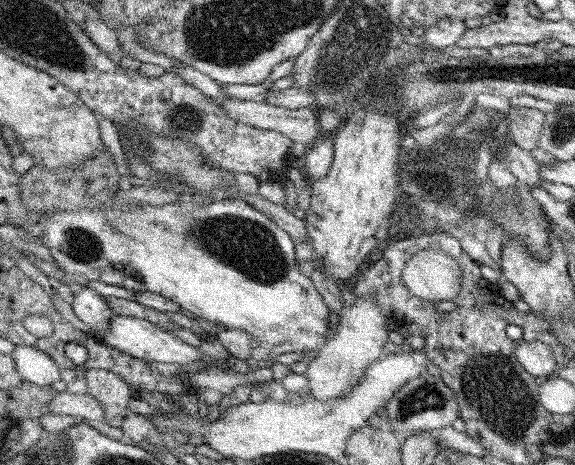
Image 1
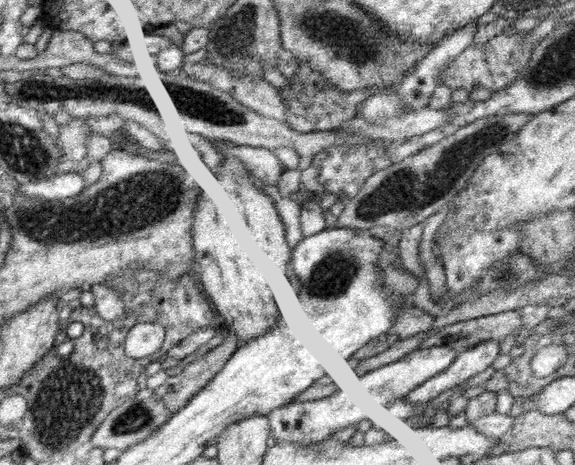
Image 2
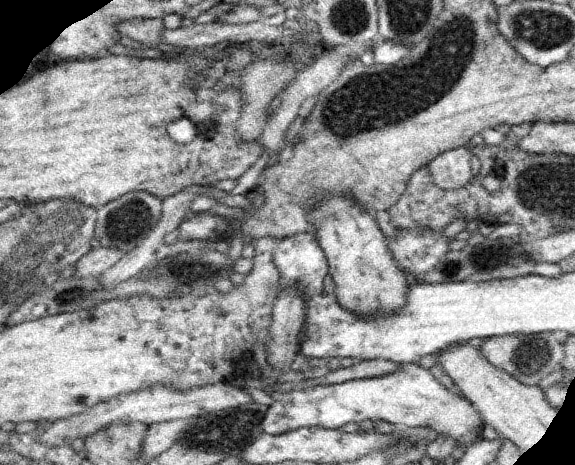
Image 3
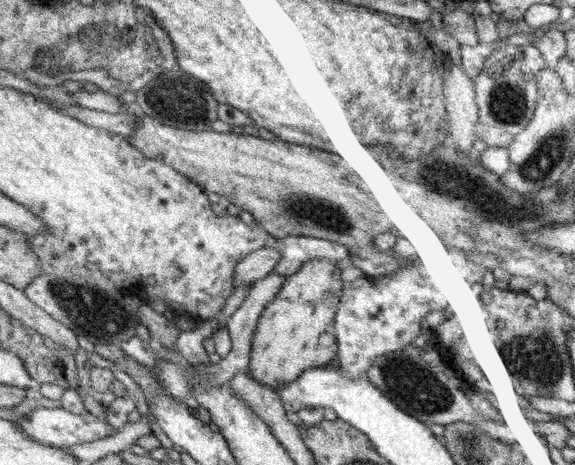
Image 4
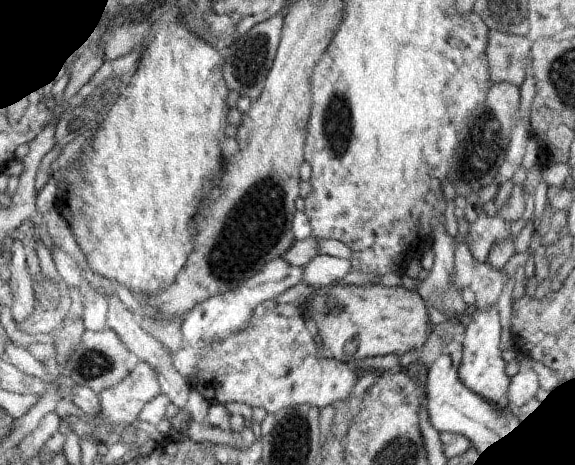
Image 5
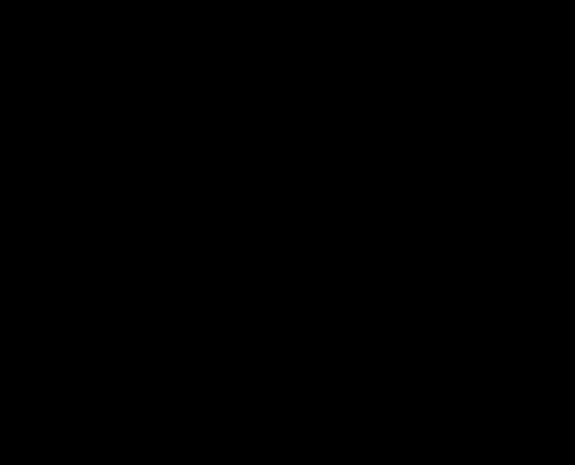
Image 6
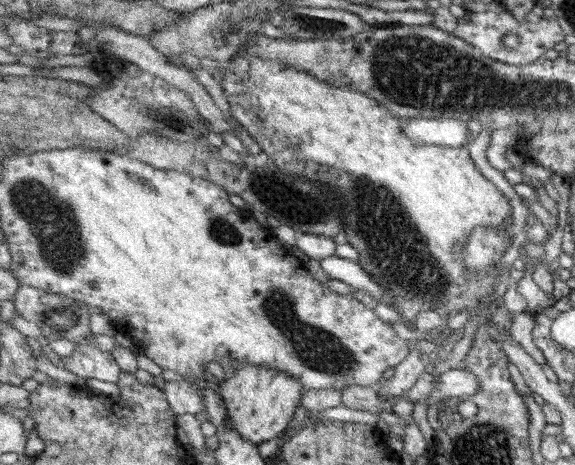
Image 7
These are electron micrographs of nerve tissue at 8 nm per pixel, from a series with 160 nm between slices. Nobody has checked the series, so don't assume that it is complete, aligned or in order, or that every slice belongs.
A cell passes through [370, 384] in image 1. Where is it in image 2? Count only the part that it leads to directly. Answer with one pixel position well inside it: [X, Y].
[332, 464]

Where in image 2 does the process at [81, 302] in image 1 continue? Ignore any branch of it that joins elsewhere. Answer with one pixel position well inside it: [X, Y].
[469, 363]

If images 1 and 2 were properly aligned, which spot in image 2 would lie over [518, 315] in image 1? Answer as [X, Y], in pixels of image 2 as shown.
[57, 332]

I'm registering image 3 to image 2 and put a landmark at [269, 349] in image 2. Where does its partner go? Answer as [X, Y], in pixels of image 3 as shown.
[372, 302]

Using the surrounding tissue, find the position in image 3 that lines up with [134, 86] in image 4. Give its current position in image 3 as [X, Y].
[86, 248]

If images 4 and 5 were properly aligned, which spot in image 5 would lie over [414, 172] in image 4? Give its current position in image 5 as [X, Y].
[157, 274]

